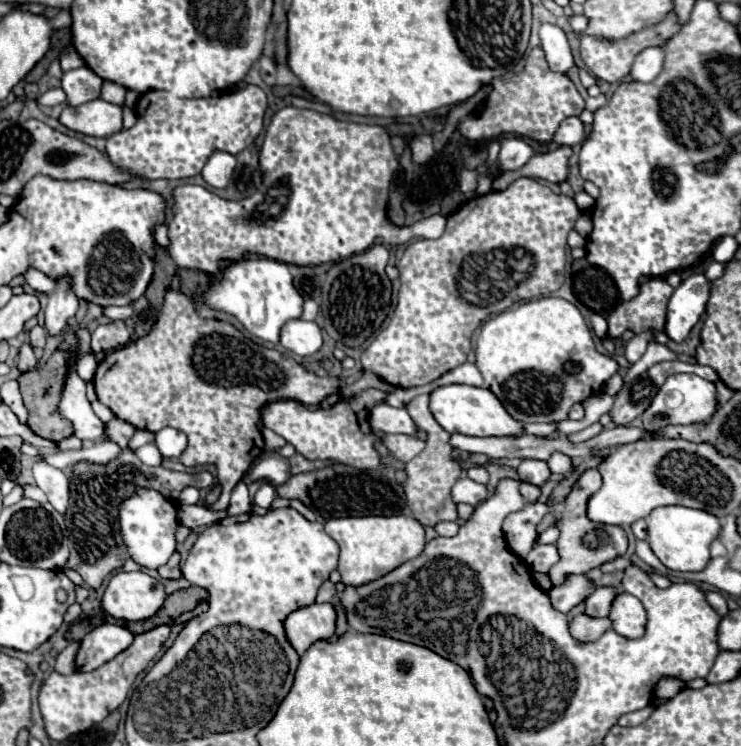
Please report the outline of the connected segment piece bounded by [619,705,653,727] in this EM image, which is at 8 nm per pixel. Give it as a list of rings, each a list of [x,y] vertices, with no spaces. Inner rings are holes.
[[[649,705],[649,707],[645,707],[645,709],[639,709],[639,711],[633,711],[633,713],[623,715],[623,717],[619,719],[619,723],[621,723],[621,725],[627,725],[627,727],[633,727],[633,725],[643,723],[651,713],[653,713],[653,707]]]

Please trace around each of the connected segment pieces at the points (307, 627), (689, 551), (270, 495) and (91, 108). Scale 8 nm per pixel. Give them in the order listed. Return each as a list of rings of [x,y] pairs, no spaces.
[[[311,603],[287,615],[285,635],[299,655],[303,655],[317,639],[329,639],[335,633],[335,609],[329,603]]]
[[[657,507],[647,517],[647,541],[661,563],[673,571],[703,571],[709,563],[709,545],[719,535],[719,519],[707,511],[689,507]]]
[[[261,483],[261,489],[255,493],[253,503],[259,505],[259,507],[269,507],[275,497],[277,497],[277,495],[275,495],[275,487],[269,485],[269,483]]]
[[[93,99],[77,107],[65,107],[59,121],[83,135],[111,137],[123,129],[123,107],[103,99]]]

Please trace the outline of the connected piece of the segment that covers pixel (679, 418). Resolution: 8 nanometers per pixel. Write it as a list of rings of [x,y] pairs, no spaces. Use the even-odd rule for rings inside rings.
[[[677,373],[671,375],[665,385],[655,395],[651,407],[643,413],[643,427],[647,431],[655,431],[665,425],[689,425],[707,421],[717,407],[717,389],[715,383],[695,375],[695,373]]]

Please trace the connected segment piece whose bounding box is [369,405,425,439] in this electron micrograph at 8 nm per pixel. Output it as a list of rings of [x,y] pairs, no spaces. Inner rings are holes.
[[[377,405],[371,409],[369,423],[375,433],[379,433],[379,431],[381,433],[407,433],[407,435],[417,435],[419,439],[425,439],[425,433],[421,433],[413,427],[413,421],[405,409]]]

